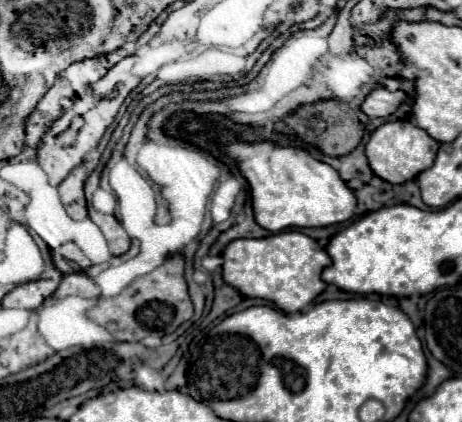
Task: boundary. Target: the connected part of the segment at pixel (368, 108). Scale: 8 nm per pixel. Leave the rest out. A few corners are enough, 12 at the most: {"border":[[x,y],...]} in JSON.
{"border":[[375,88],[361,102],[367,116],[389,116],[407,96]]}

